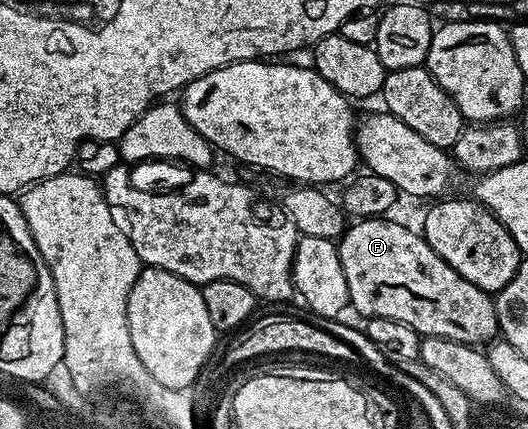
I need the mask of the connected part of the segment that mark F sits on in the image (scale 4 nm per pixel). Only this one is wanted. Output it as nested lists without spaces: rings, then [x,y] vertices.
[[[380,217],[378,219],[360,219],[352,222],[347,230],[343,232],[342,237],[337,241],[339,256],[341,257],[341,269],[345,273],[345,285],[349,285],[349,297],[351,298],[350,306],[355,307],[355,311],[362,317],[367,319],[392,319],[393,321],[401,321],[405,325],[409,325],[414,331],[418,331],[420,336],[426,337],[436,335],[442,339],[452,339],[458,343],[469,343],[472,345],[487,345],[492,342],[500,334],[499,318],[495,312],[495,300],[492,292],[483,291],[477,285],[473,285],[473,281],[465,281],[465,277],[461,277],[455,270],[437,254],[427,240],[423,238],[418,230],[410,231],[403,223],[394,223],[391,217]]]

